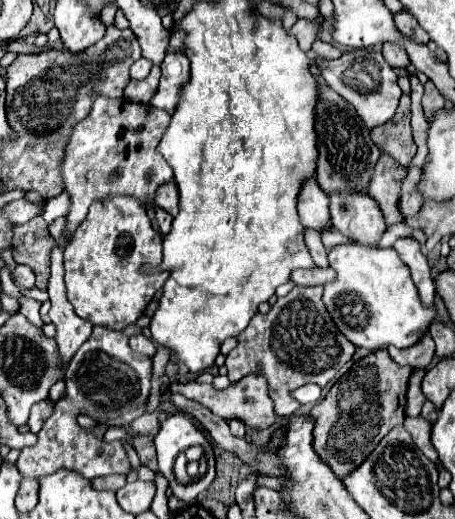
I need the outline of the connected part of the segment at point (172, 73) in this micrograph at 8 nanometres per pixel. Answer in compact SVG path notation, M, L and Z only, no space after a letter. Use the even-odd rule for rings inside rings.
M170 52L166 54L160 66L162 66L160 84L148 104L172 114L182 96L182 88L190 80L190 60L184 54Z

